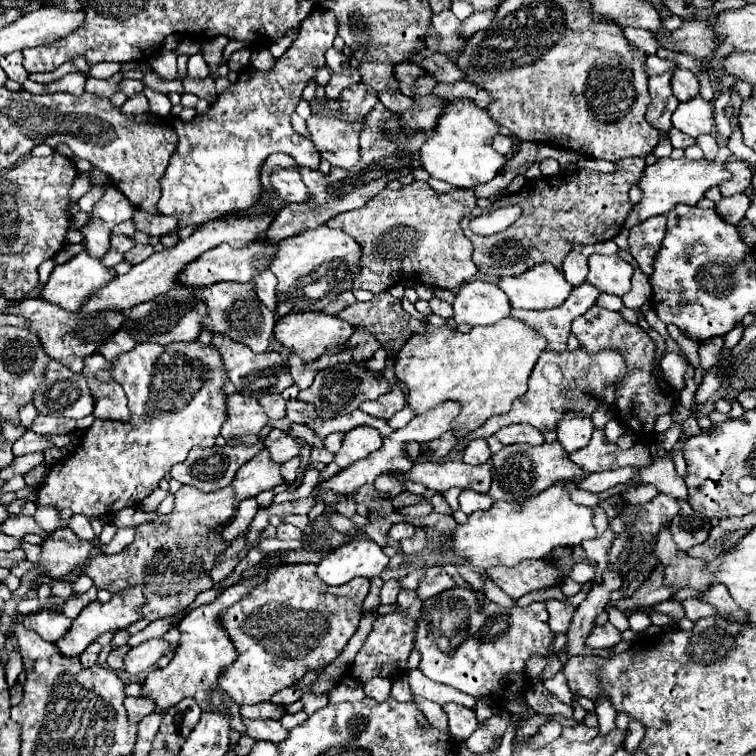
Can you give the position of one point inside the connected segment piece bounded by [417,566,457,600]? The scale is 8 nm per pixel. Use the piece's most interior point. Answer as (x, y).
(434, 581)

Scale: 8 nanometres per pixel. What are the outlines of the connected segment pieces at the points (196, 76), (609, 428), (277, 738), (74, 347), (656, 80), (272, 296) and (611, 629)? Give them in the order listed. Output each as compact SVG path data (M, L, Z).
M193 54L189 56L189 78L191 80L203 80L209 76L209 68L203 60L201 54Z
M618 418L610 420L604 428L607 440L613 443L615 443L617 439L624 434L624 432L624 426Z
M241 718L247 736L255 740L269 740L269 742L281 742L289 734L277 720L265 720L265 718Z
M25 298L17 306L11 308L13 314L21 314L27 320L31 320L29 330L35 332L41 338L41 344L45 344L45 350L49 356L53 356L57 362L65 364L73 372L83 370L83 360L97 352L97 348L107 342L115 332L121 330L125 324L125 312L123 310L101 310L93 314L85 312L69 312L53 302L47 302L43 298Z
M673 70L649 78L649 94L653 100L653 104L649 106L649 122L665 132L669 132L671 128L671 114L679 104L679 100L671 92L671 76Z
M265 270L261 272L261 276L255 276L255 290L257 290L257 296L259 300L271 310L271 312L277 312L277 278L271 274L271 270Z
M605 622L603 626L595 626L591 630L585 646L591 650L597 650L597 648L611 648L619 642L621 642L621 632L611 622Z

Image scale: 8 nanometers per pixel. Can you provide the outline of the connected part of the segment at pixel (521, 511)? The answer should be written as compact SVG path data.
M555 484L531 500L523 500L521 504L495 502L485 512L473 512L467 524L457 526L457 530L451 534L451 540L453 550L479 570L485 570L493 564L513 566L525 558L545 558L559 546L575 548L583 540L595 538L597 532L593 518L595 510L591 506L575 504L565 486Z

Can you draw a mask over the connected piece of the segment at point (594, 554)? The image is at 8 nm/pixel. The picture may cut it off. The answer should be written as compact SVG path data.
M607 528L595 542L583 542L583 544L581 544L583 550L585 550L585 554L587 554L591 560L597 562L595 582L601 583L603 570L607 567L607 552L609 552L609 548L611 548L611 544L613 544L613 538L615 538L615 534Z

